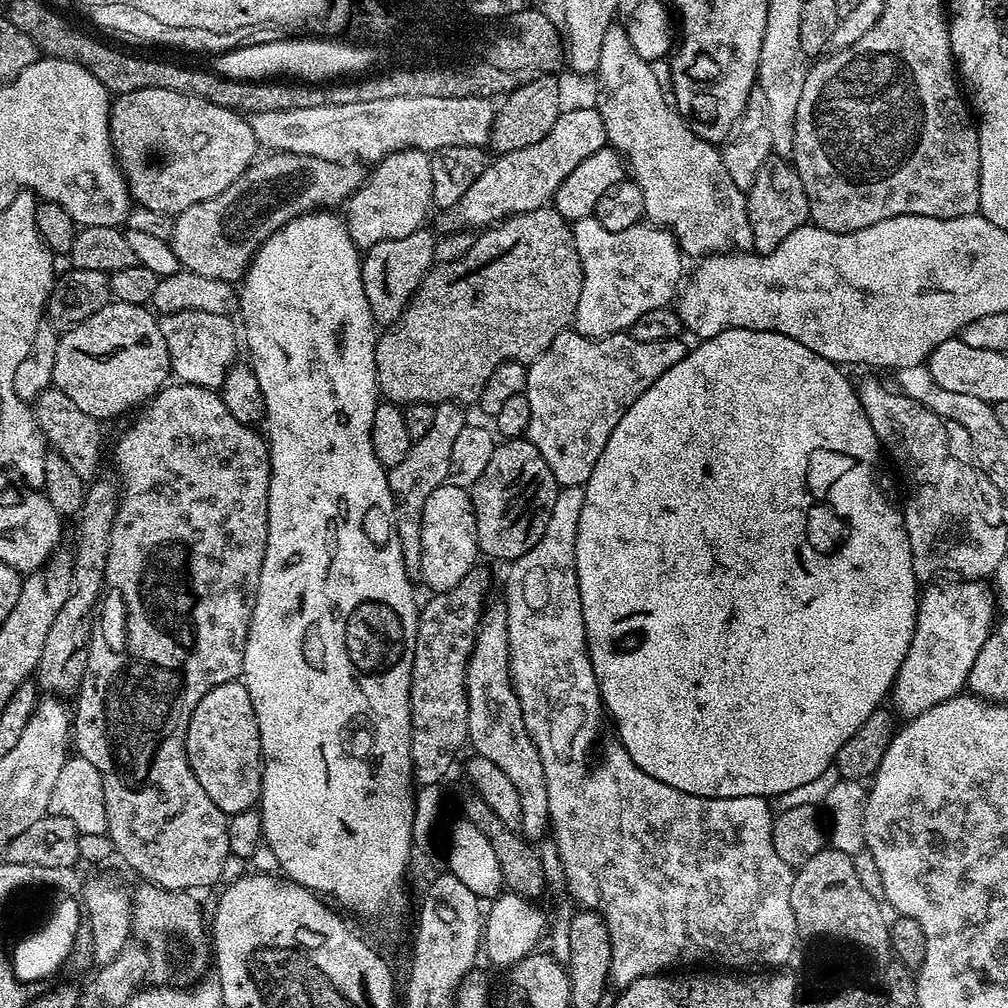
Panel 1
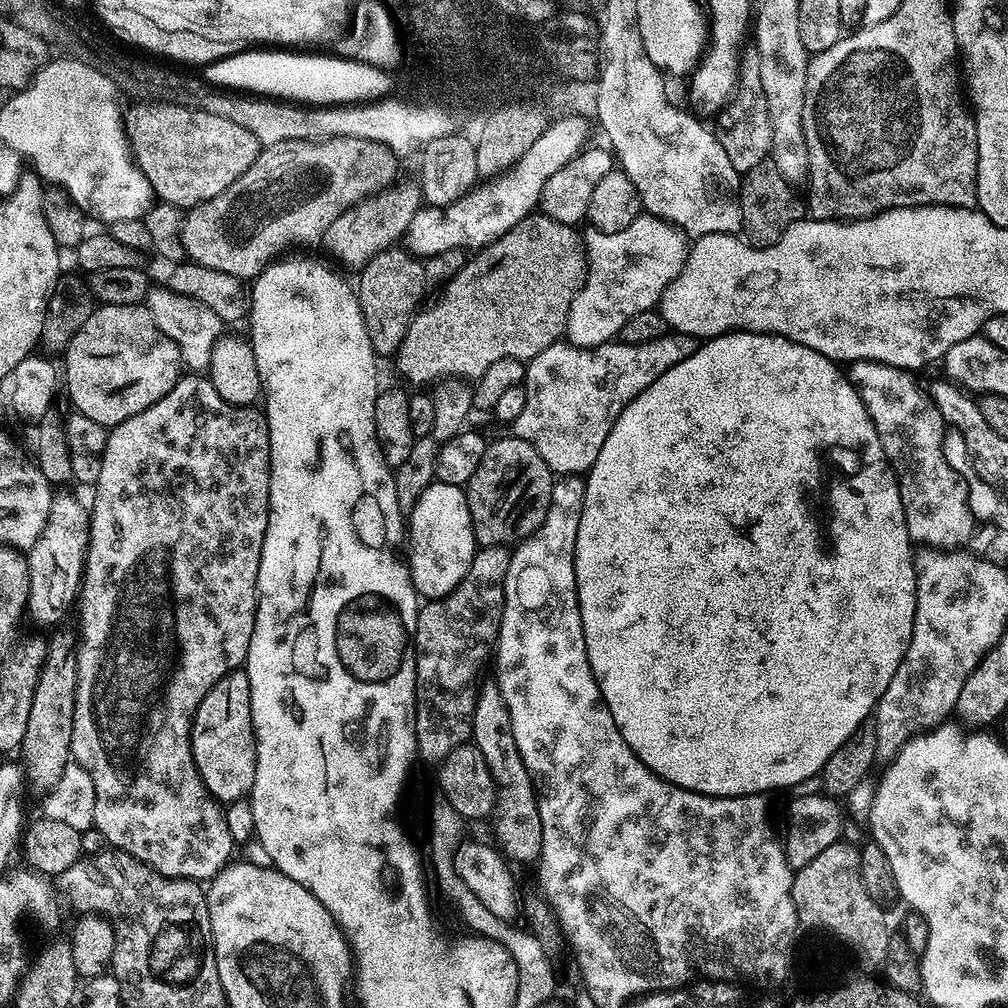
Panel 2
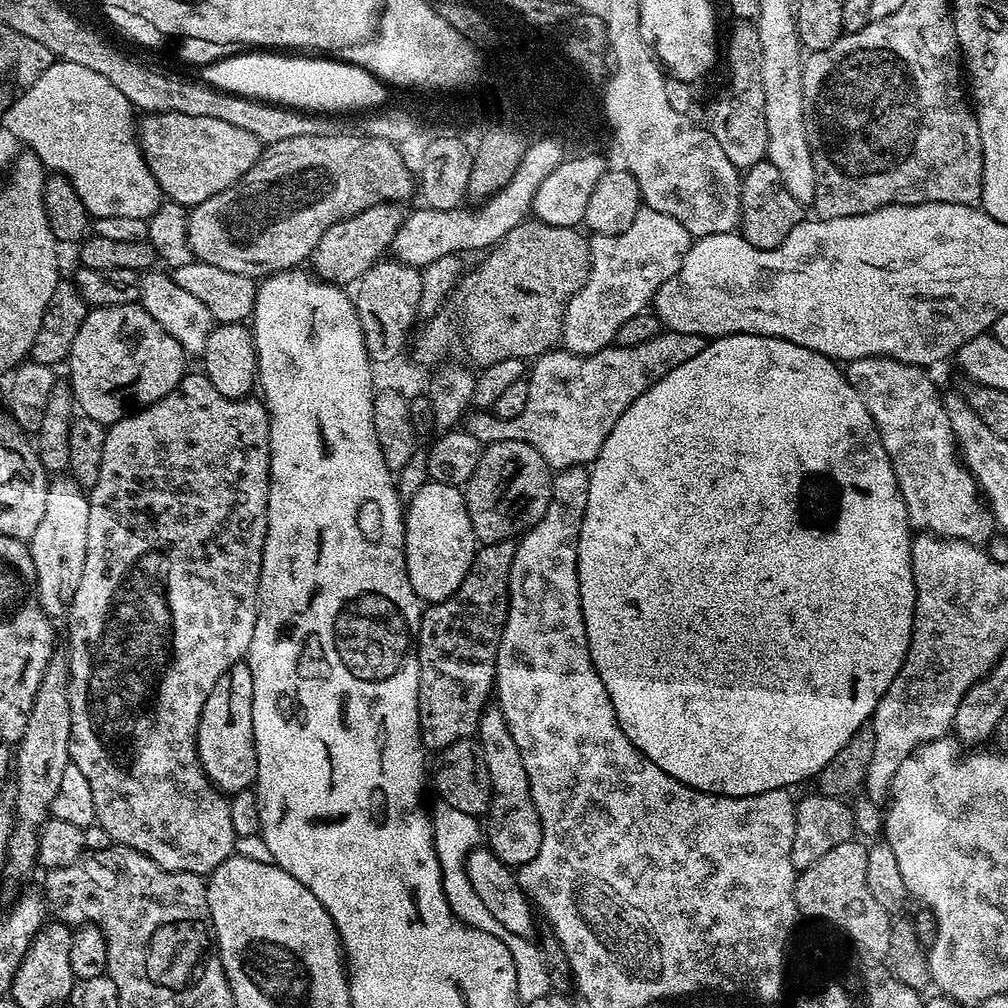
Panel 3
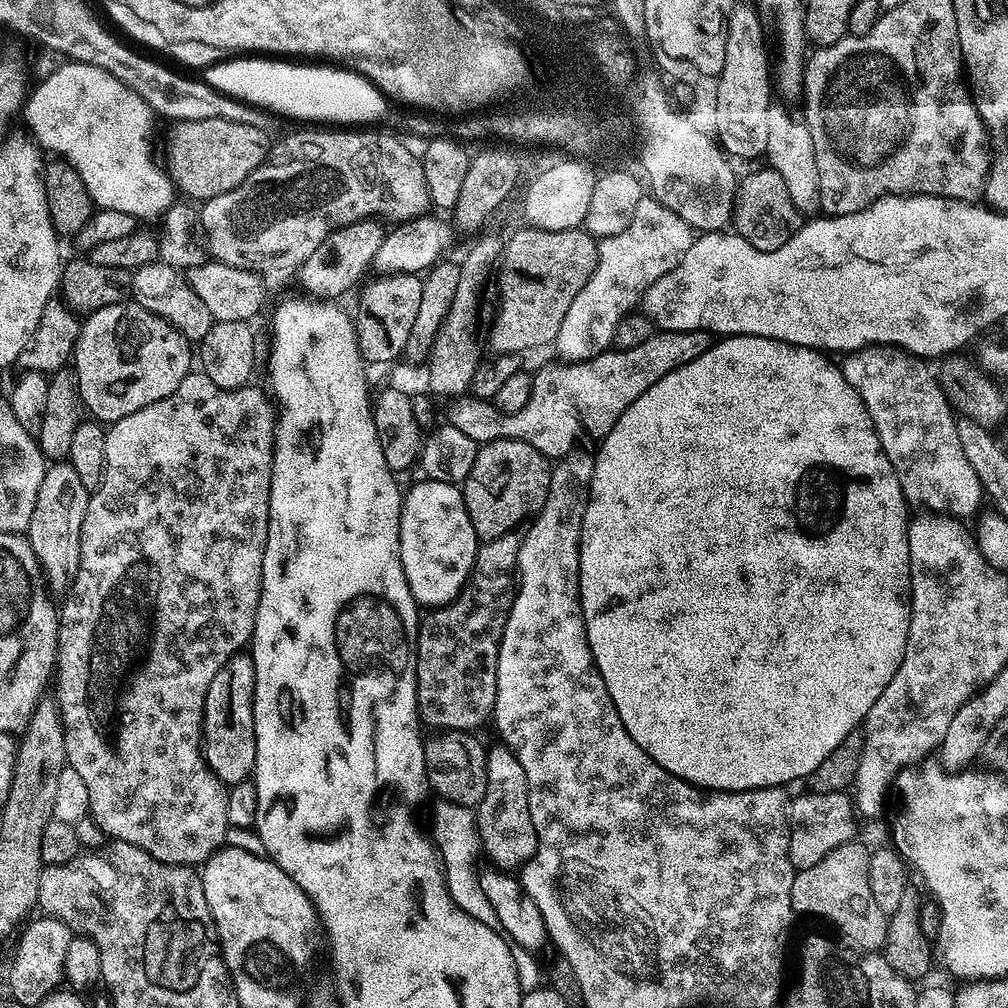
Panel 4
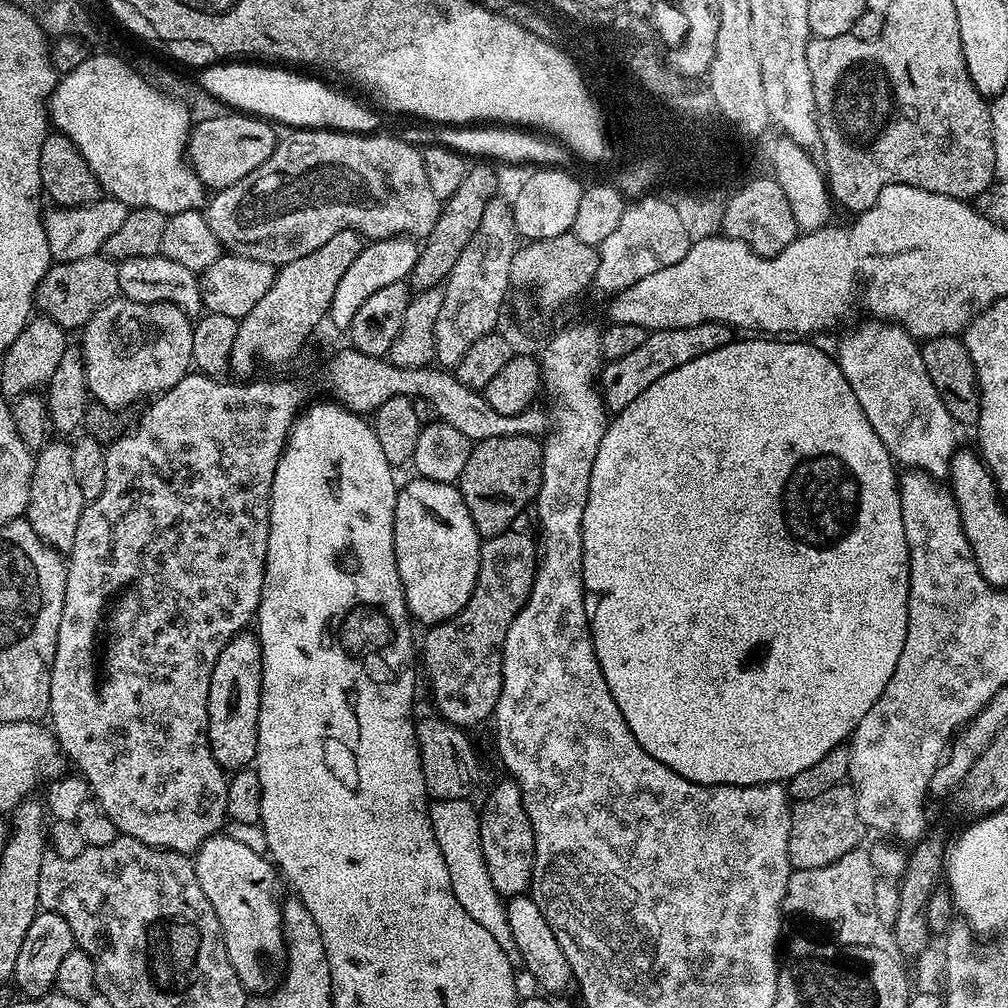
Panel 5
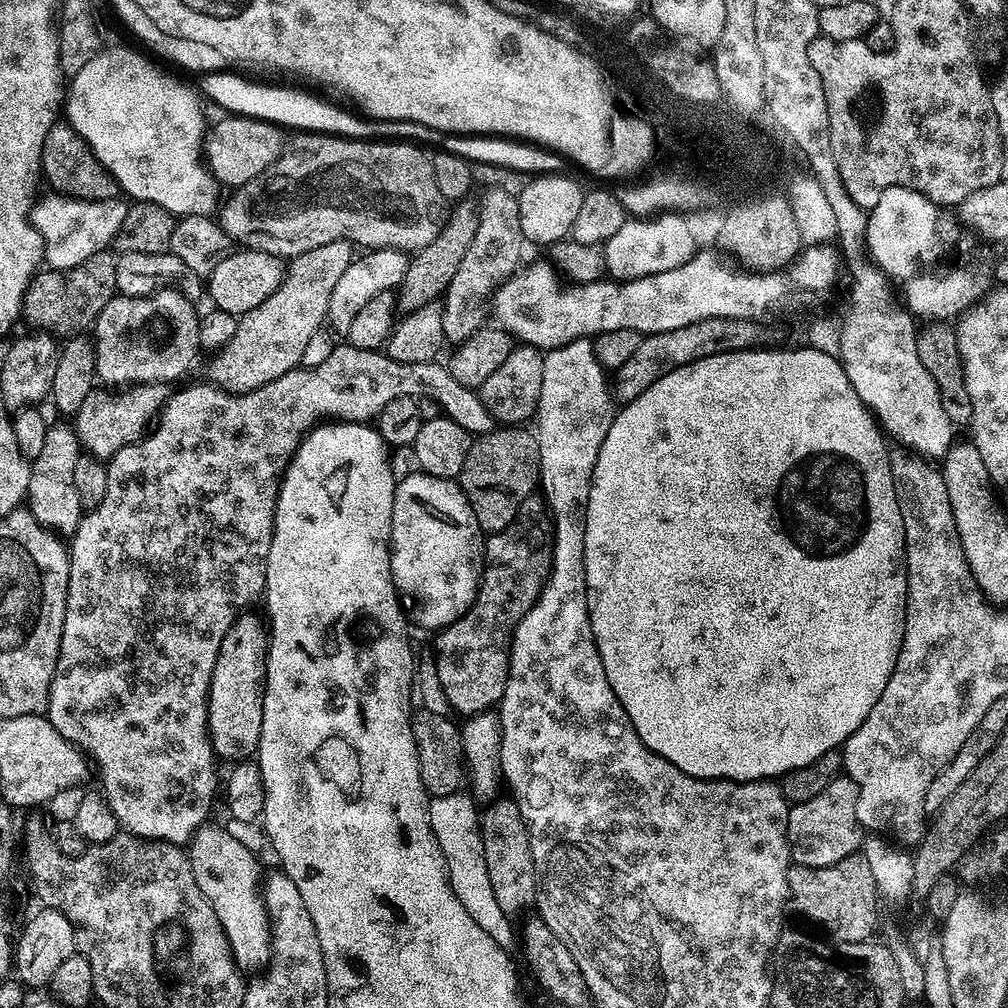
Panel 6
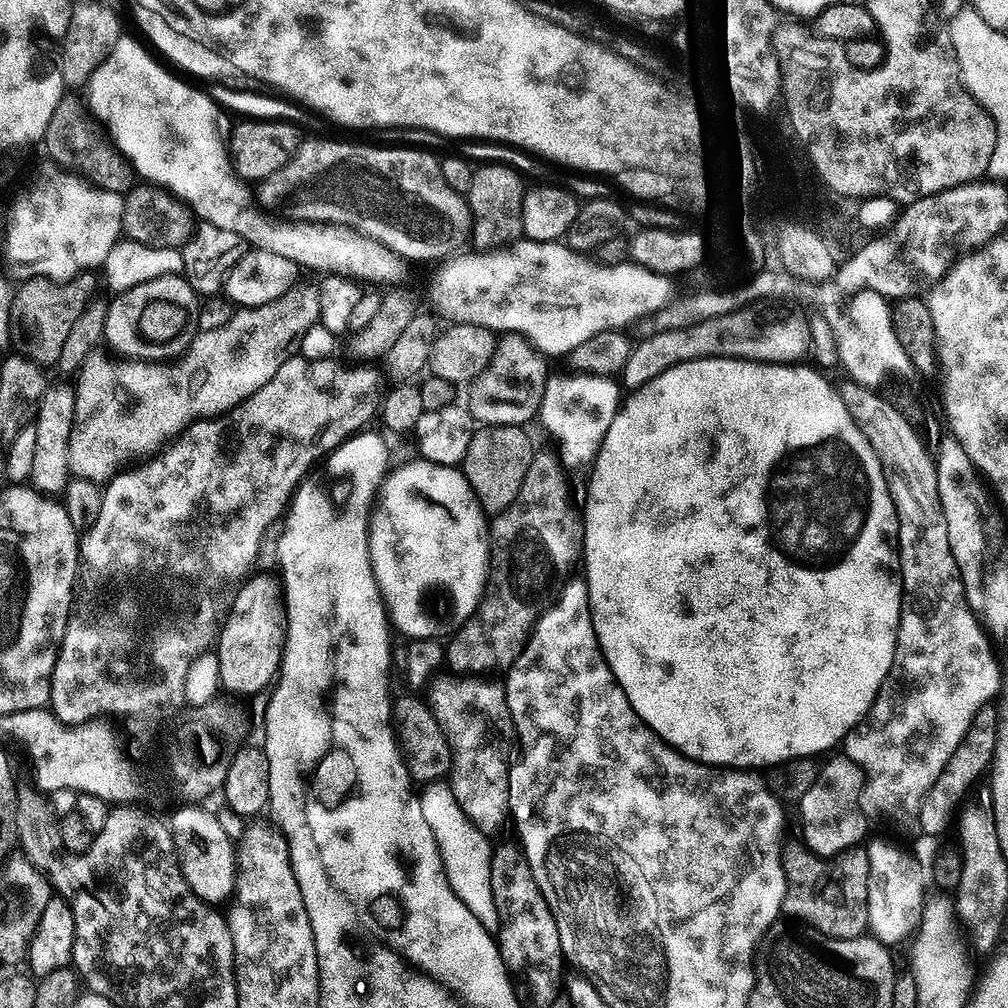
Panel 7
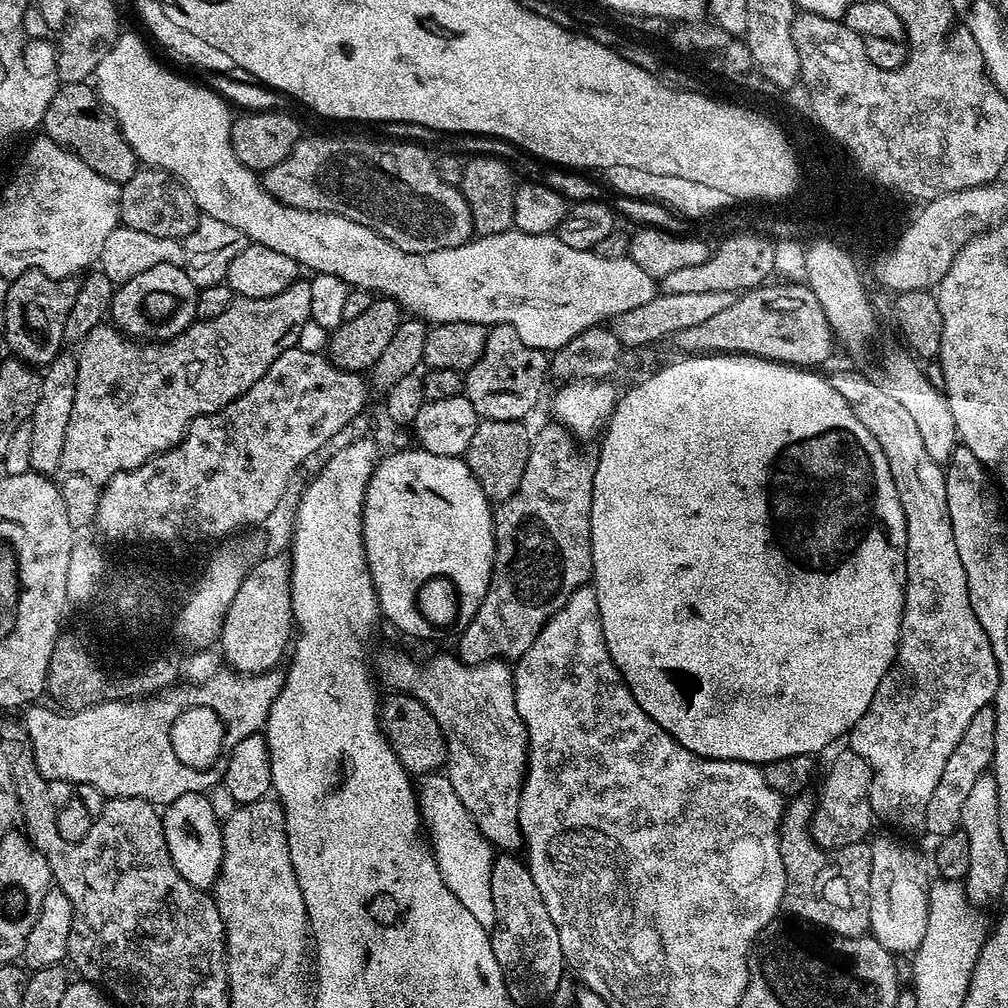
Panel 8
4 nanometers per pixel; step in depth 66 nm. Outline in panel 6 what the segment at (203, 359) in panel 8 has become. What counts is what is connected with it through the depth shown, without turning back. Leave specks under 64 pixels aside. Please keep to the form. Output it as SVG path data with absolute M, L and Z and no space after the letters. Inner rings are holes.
M335 240L291 257L278 290L262 306L254 306L254 310L239 317L234 334L213 355L211 383L225 392L243 394L282 378L291 368L301 367L300 359L307 354L316 331L325 327L330 294L346 266L352 264L352 251L351 240ZM133 384L123 390L104 391L108 392L93 390L74 415L74 427L81 449L101 462L111 460L112 455L122 450L122 446L144 439L170 397L169 389L163 384Z

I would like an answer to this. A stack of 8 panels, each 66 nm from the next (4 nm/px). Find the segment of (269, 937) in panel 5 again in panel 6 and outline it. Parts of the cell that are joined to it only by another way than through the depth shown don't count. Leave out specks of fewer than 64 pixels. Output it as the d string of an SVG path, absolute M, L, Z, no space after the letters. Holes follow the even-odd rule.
M224 826L208 827L197 828L187 849L194 882L198 882L198 890L202 890L210 906L214 906L214 914L218 914L218 922L222 922L237 968L261 969L272 957L272 931L260 889L262 871L256 865L257 853L232 838Z

